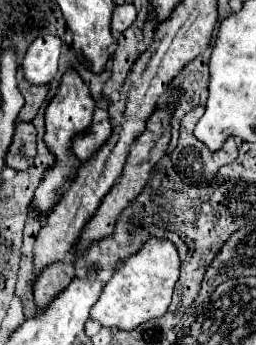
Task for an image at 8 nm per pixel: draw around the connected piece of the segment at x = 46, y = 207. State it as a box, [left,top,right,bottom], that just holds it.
[30,71,96,219]

